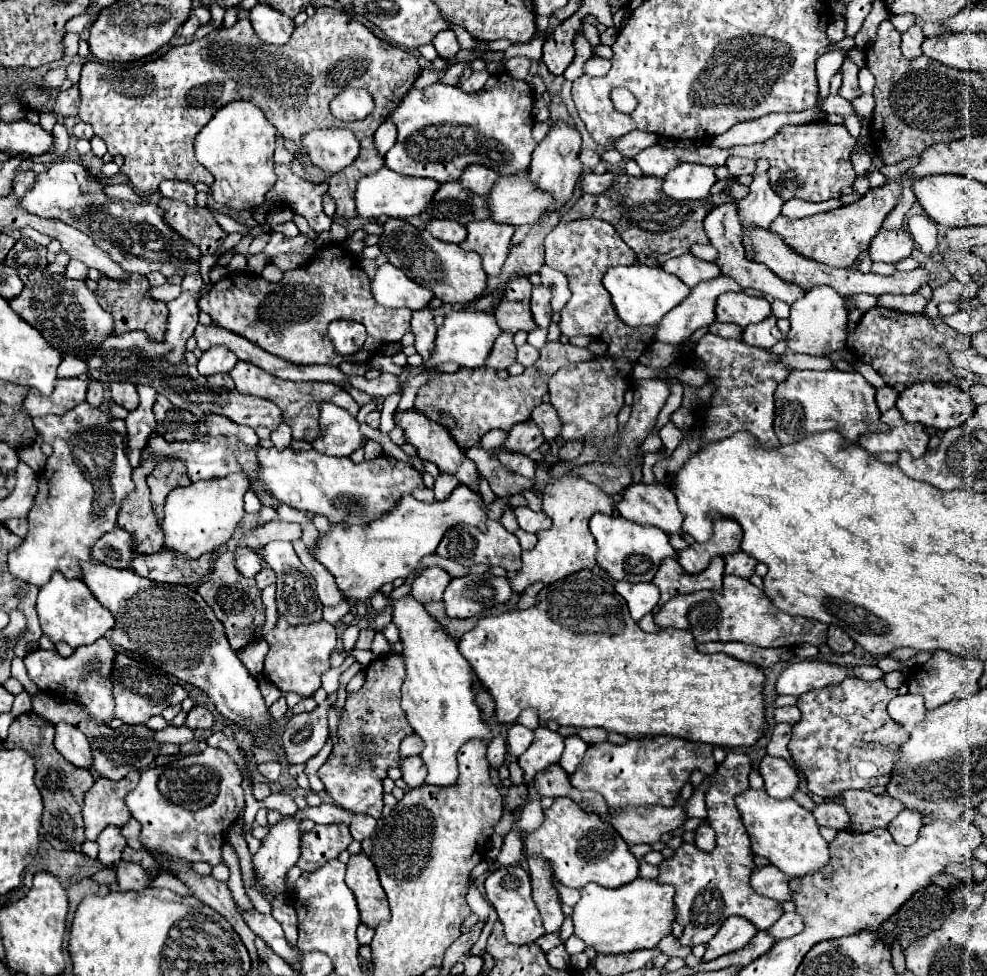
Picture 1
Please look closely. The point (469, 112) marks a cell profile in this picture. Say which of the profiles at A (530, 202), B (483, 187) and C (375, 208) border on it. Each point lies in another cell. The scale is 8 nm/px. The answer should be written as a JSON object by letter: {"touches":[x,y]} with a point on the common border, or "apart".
{"A":{"touches":[512,174]},"B":{"touches":[478,164]},"C":{"touches":[411,175]}}

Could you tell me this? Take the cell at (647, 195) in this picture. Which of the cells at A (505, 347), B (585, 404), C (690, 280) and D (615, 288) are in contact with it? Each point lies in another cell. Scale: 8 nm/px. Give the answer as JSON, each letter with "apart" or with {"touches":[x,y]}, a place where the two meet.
{"A":"apart","B":{"touches":[612,226]},"C":{"touches":[674,257]},"D":{"touches":[648,265]}}

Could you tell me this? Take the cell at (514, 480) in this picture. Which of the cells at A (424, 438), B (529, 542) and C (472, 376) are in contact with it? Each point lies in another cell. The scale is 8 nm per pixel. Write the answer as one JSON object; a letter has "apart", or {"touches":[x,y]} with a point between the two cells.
{"A":{"touches":[473,462]},"B":"apart","C":{"touches":[471,447]}}

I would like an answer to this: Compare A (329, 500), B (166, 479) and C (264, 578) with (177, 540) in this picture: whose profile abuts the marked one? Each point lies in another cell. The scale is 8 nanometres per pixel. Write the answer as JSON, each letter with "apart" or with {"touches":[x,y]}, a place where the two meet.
{"A":{"touches":[249,481]},"B":{"touches":[163,513]},"C":"apart"}

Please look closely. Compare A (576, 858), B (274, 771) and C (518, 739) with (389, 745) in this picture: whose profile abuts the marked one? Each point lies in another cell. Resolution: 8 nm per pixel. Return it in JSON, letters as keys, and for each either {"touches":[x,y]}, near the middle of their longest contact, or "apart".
{"A":"apart","B":"apart","C":"apart"}

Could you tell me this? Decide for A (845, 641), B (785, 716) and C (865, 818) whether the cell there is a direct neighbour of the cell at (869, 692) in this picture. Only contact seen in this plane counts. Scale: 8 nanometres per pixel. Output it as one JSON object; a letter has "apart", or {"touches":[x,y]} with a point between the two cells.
{"A":"apart","B":{"touches":[799,715]},"C":{"touches":[858,789]}}

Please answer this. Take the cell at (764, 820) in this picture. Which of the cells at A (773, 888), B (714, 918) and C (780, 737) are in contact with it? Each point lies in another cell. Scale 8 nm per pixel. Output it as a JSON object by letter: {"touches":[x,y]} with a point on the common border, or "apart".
{"A":{"touches":[781,870]},"B":{"touches":[742,820]},"C":"apart"}

